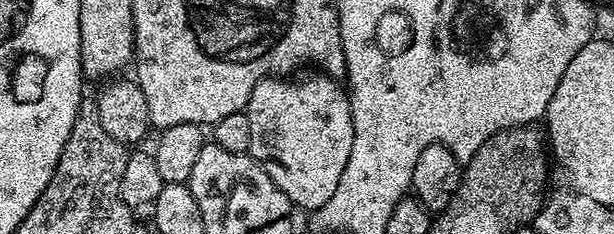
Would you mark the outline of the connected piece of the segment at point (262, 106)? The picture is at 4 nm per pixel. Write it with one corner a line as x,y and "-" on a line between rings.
270,76
264,78
263,80
259,80
259,84
255,84
255,88
251,92
251,96
249,97
249,103
245,105
245,109
243,113
247,116
247,120
251,120
251,144
248,148
248,153
255,159
255,161
262,166
263,169
267,172
267,176
271,176
271,180
276,184
279,189
289,197
290,202
293,203
294,207
300,208
301,206
305,210
309,210
308,212
315,212
320,208
320,206
325,206
327,204
327,200
331,200
331,196
335,196
335,188
339,188
339,176
343,176
343,168
347,168
347,156
351,156
351,144
353,143
353,117
351,116
351,112
349,111
349,96
348,93
343,89
342,83
340,81
334,80
328,76
316,76
317,78
309,78
306,82
289,82
293,80
286,80
281,76

